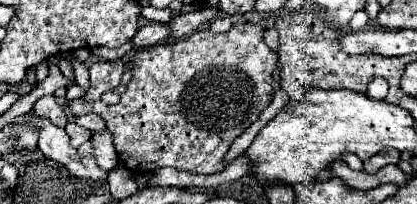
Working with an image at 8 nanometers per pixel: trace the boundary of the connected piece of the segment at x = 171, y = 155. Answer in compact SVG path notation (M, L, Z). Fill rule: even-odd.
M234 23L234 27L228 31L228 33L214 33L210 29L204 29L204 31L196 31L192 33L190 37L186 39L178 39L178 41L172 41L172 43L164 43L164 45L152 45L152 47L144 47L140 51L136 51L132 55L132 81L128 83L126 87L126 93L122 93L122 99L120 103L116 105L106 105L102 101L86 101L86 99L74 99L68 103L70 107L70 113L74 117L80 117L80 115L86 115L86 113L96 113L100 115L110 133L114 135L114 147L116 147L116 153L118 153L118 159L132 171L132 173L152 173L160 167L174 167L174 169L182 169L182 171L190 171L190 173L204 173L204 175L212 175L212 173L220 173L226 169L224 165L224 155L228 153L232 141L236 137L240 137L258 117L260 113L272 103L272 97L274 97L274 79L272 79L272 73L278 65L278 55L276 51L272 51L264 39L262 39L262 33L264 33L264 27L260 25L252 25L252 23Z

